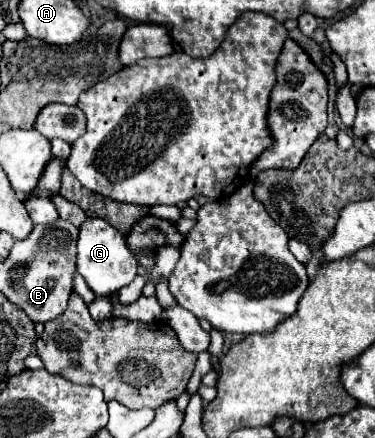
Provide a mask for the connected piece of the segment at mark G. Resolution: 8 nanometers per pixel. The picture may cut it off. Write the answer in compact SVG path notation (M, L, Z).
M86 217L86 221L80 225L80 237L78 237L78 273L86 279L88 287L100 295L114 295L120 287L132 283L136 277L138 261L128 251L124 235L114 229L106 219L100 217Z

